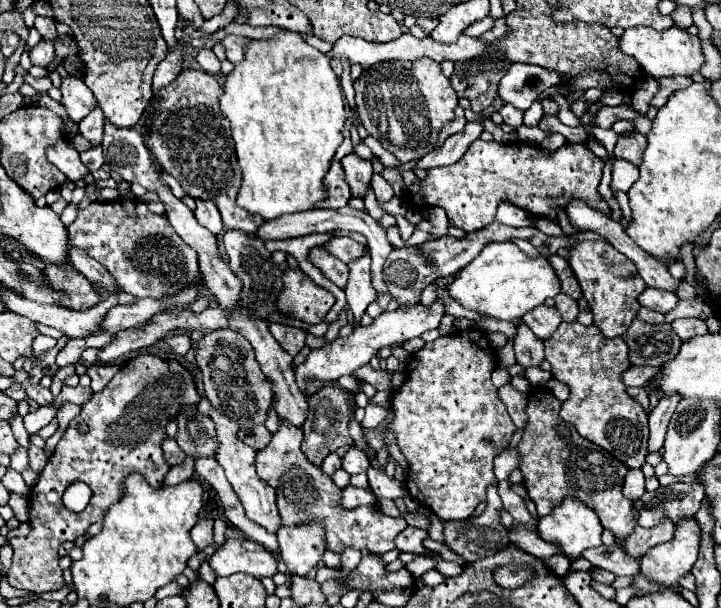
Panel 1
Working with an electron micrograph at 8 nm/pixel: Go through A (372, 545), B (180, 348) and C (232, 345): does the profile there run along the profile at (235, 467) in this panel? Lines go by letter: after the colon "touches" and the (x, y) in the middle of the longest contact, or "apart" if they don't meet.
A: touches (269, 485)
B: apart
C: touches (227, 416)

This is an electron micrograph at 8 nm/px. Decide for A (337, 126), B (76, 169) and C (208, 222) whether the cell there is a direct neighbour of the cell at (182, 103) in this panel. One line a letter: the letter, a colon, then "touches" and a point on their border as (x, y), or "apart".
A: touches (236, 159)
B: apart
C: touches (217, 209)

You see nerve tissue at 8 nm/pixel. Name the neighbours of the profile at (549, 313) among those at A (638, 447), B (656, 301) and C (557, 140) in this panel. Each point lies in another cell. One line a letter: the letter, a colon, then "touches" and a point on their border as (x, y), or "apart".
A: touches (553, 332)
B: apart
C: apart

